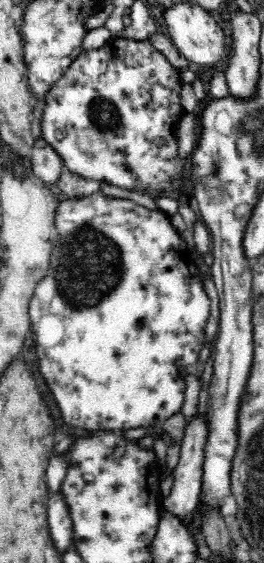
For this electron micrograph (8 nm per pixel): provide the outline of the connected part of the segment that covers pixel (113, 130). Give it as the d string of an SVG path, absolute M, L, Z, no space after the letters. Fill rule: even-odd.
M113 37L98 49L84 50L45 94L42 137L53 146L71 172L97 183L105 181L121 189L153 195L161 191L163 195L167 189L183 189L185 179L181 173L187 160L179 157L176 133L186 113L179 102L183 86L179 75L179 69L148 39L131 41Z

